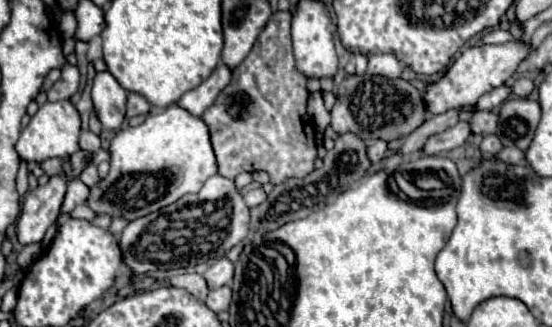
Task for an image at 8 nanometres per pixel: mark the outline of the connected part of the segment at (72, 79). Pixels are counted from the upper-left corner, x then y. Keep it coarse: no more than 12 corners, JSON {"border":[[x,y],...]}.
{"border":[[74,65],[62,67],[62,77],[48,91],[48,101],[70,99],[80,85]]}

